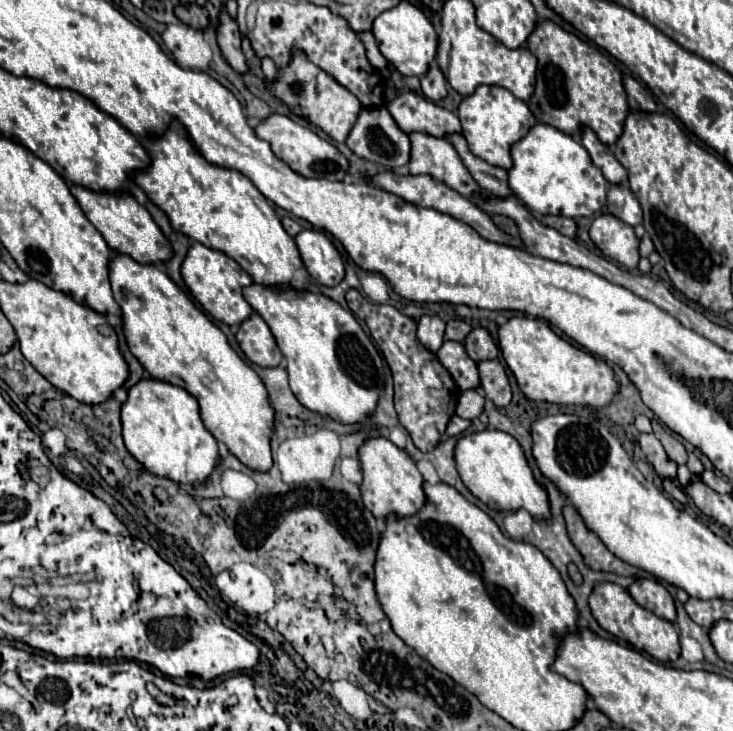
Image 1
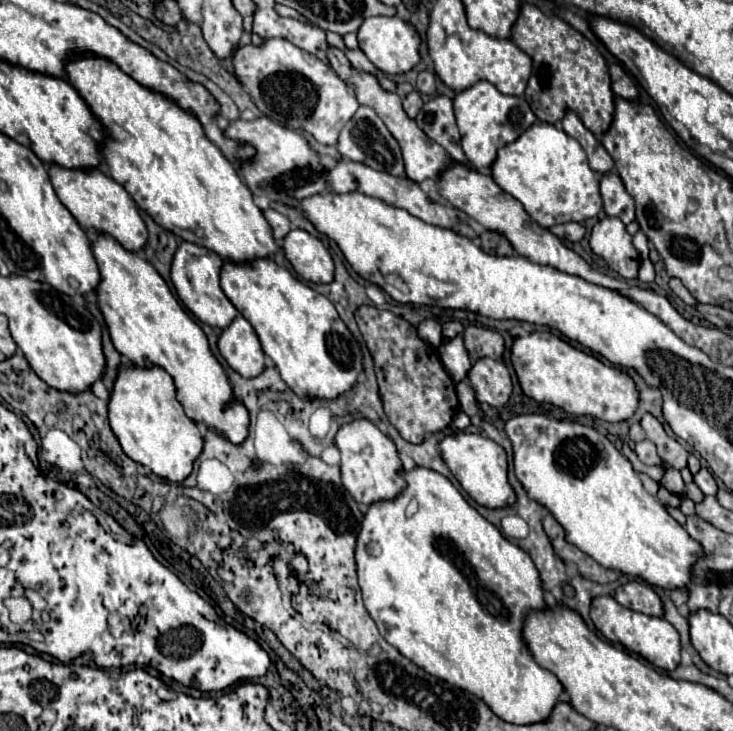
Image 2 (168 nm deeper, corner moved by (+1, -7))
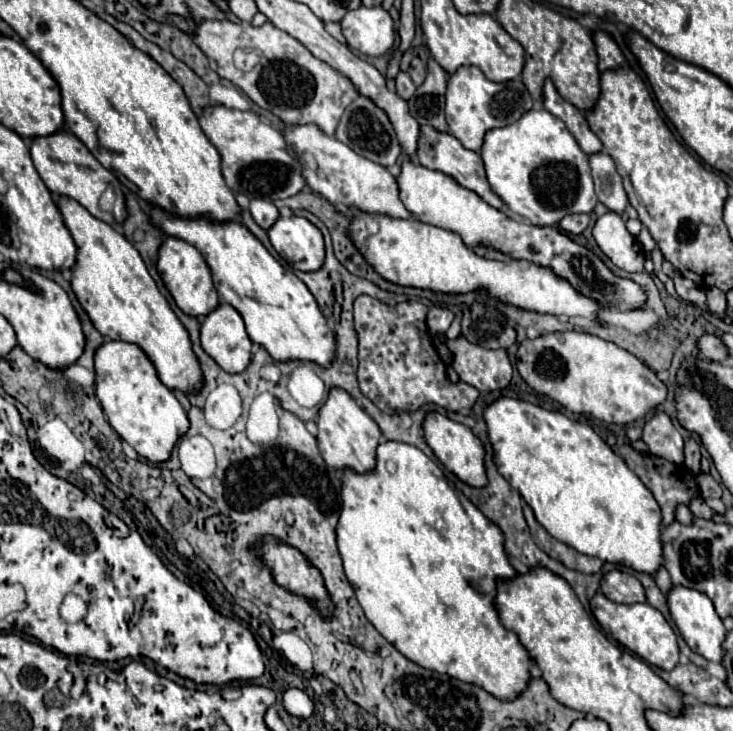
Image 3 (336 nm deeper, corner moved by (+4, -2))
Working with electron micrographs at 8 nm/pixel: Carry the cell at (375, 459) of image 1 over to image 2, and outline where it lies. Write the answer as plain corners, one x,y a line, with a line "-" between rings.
357,418
349,424
339,426
335,436
335,446
339,448
341,454
341,464
339,464
341,482
357,502
369,506
371,502
391,500
403,492
405,480
399,476
403,464
397,456
395,444
375,424
371,424
365,418

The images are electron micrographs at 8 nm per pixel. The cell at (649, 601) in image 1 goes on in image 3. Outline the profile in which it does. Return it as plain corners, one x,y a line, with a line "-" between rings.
610,571
602,579
602,593
614,603
646,603
646,591
642,583
622,571

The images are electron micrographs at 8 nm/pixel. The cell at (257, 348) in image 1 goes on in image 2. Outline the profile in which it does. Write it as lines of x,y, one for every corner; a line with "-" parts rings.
235,316
235,320
223,328
217,348
227,364
243,378
255,378
265,370
265,354
259,338
243,316

